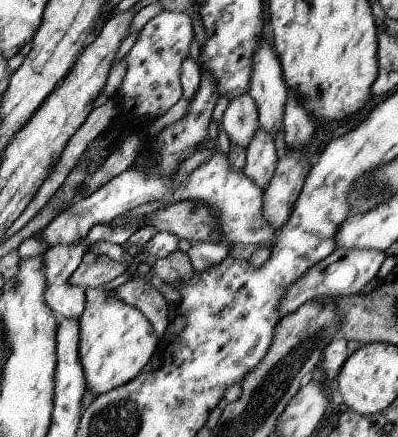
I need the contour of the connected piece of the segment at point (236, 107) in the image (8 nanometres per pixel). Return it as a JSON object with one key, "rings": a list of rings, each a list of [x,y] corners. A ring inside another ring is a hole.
{"rings":[[[246,93],[233,99],[224,112],[221,124],[230,142],[246,149],[260,128],[258,108],[253,97]]]}

